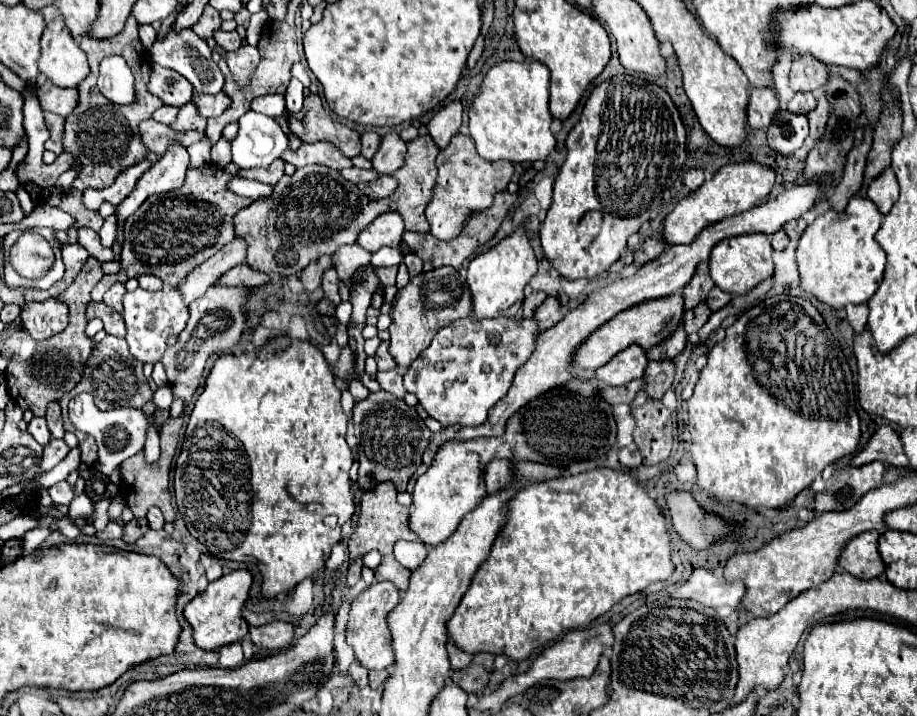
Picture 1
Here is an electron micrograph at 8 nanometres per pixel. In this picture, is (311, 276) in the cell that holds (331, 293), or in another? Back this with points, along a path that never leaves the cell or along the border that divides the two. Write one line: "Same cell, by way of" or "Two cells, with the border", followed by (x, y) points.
Two cells, with the border (321, 288), (323, 283), (322, 279), (325, 275), (325, 272), (332, 270), (333, 268)

